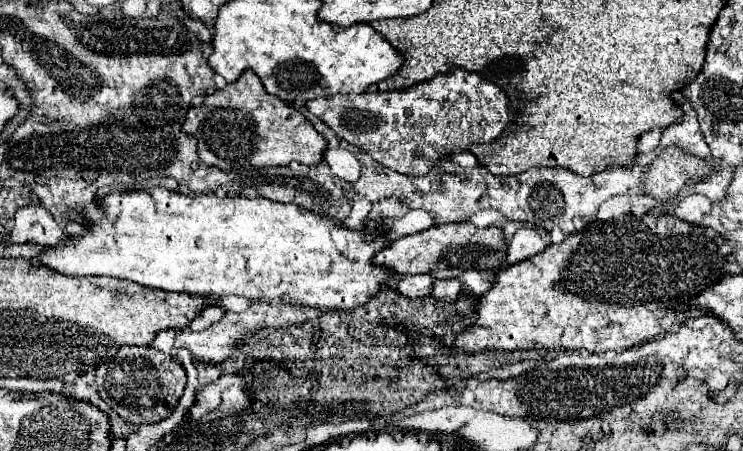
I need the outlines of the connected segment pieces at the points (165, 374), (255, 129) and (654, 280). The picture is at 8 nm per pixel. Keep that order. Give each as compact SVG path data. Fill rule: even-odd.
M123 346L111 362L97 368L99 396L129 424L155 424L175 408L185 388L185 370L169 354L151 346Z
M245 70L241 78L223 90L207 96L201 104L189 108L183 132L197 138L199 156L207 166L233 170L237 166L287 166L291 160L317 166L327 150L325 138L309 124L309 120L285 104L281 98L265 92L265 86L253 70Z
M625 214L609 222L593 222L589 228L565 238L559 246L549 244L543 252L499 272L495 286L479 298L477 322L469 330L457 334L453 348L465 352L521 348L585 348L589 352L607 352L643 344L663 332L661 320L671 312L677 312L675 306L683 302L687 304L687 314L683 314L687 320L701 316L701 310L693 306L693 300L725 276L723 266L727 258L715 248L717 244L705 228L673 214Z

